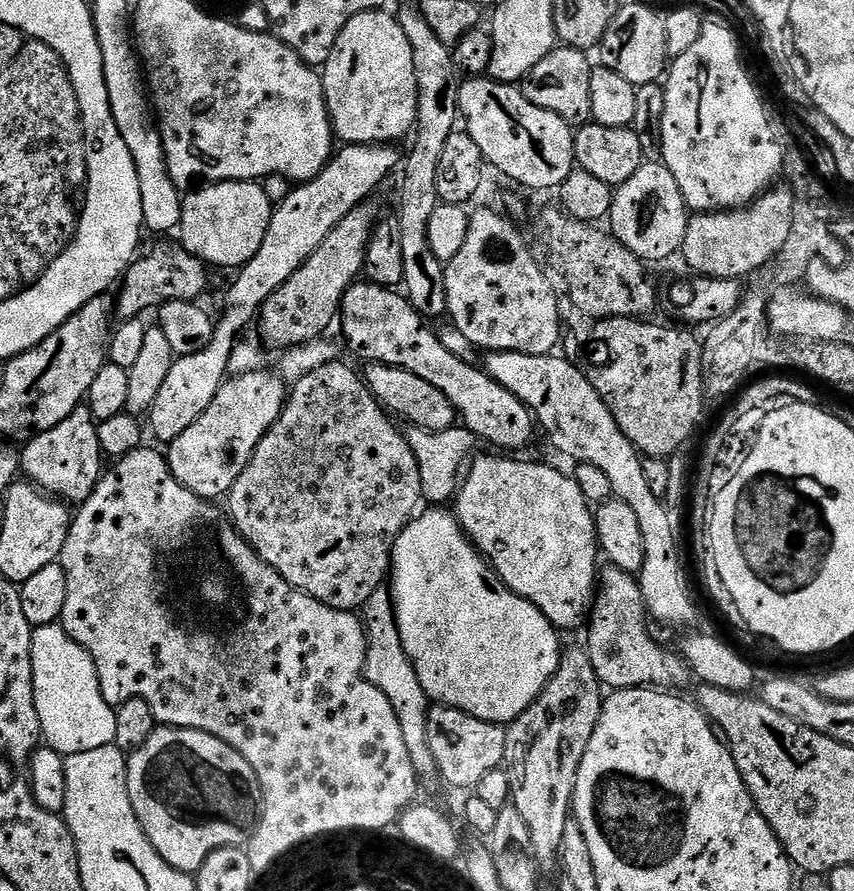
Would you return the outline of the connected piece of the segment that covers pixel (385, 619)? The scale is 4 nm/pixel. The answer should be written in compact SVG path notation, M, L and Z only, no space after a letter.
M381 586L364 604L362 609L364 633L368 636L368 649L364 663L363 679L368 680L394 706L394 715L398 718L398 726L402 726L402 739L406 742L406 750L410 750L410 762L416 768L417 777L437 775L434 754L430 754L430 742L426 742L426 718L430 701L426 690L418 682L418 676L408 655L402 650L402 640L398 634L396 615L392 609L392 593Z

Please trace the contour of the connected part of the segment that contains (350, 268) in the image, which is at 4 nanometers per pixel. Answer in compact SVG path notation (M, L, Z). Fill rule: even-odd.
M372 202L356 205L330 234L326 242L310 254L310 258L266 302L260 307L258 325L259 339L272 348L287 350L299 344L309 344L311 340L321 339L324 331L337 319L341 311L344 293L361 279L364 270L364 251L372 237L372 230L378 223L376 208Z

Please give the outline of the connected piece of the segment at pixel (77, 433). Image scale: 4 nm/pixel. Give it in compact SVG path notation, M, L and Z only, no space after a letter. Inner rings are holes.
M86 406L74 409L70 418L62 418L62 422L54 426L54 430L46 430L32 437L20 452L23 475L39 491L49 497L59 498L68 506L84 504L86 498L94 494L94 486L98 486L102 475L100 460L102 461L102 453L98 438L98 422Z

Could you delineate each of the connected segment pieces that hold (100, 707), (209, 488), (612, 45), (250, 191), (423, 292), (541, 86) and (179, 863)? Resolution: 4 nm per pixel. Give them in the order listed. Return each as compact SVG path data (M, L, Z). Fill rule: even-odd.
M58 622L33 631L32 677L40 735L47 747L67 758L82 754L82 750L98 750L98 746L115 744L116 709L102 698L94 658Z
M267 370L247 372L241 376L225 379L218 394L214 394L214 402L210 402L210 406L206 406L206 414L202 414L202 418L198 418L198 422L194 422L194 426L190 426L190 430L186 430L178 438L174 438L172 444L167 445L168 465L174 478L178 482L182 482L182 486L186 486L186 490L198 494L203 500L216 502L219 496L220 499L227 497L234 482L238 482L238 474L242 474L242 470L246 470L258 442L262 442L264 435L275 426L276 419L280 417L280 412L284 409L285 399L285 381L279 375L271 376Z
M621 3L616 16L609 22L608 29L599 42L599 52L599 63L614 70L614 74L626 78L626 82L637 86L657 83L665 75L670 64L666 50L664 16L644 4Z
M222 180L203 186L205 188L197 192L189 191L180 201L179 247L213 269L239 270L254 258L254 254L258 254L262 238L266 238L266 226L270 226L274 200L268 197L267 190L263 188L265 185L255 180Z
M415 7L404 8L398 12L402 34L410 42L410 54L414 58L414 82L418 90L416 107L416 126L411 137L412 149L403 157L400 176L400 205L394 212L398 231L402 237L402 270L404 271L403 291L414 306L414 310L429 321L436 320L447 313L446 286L444 285L445 265L430 250L428 227L434 210L441 201L437 189L437 167L441 161L446 140L458 128L458 73L452 65L449 45L443 44L430 30Z
M556 46L529 73L522 81L524 97L534 106L542 110L550 110L550 114L558 114L566 123L579 126L592 120L590 110L590 74L593 61L588 61L589 53L576 48Z
M157 727L144 745L128 756L128 793L146 838L160 857L180 872L194 874L214 850L247 845L260 823L260 787L250 762L214 734L198 730Z

